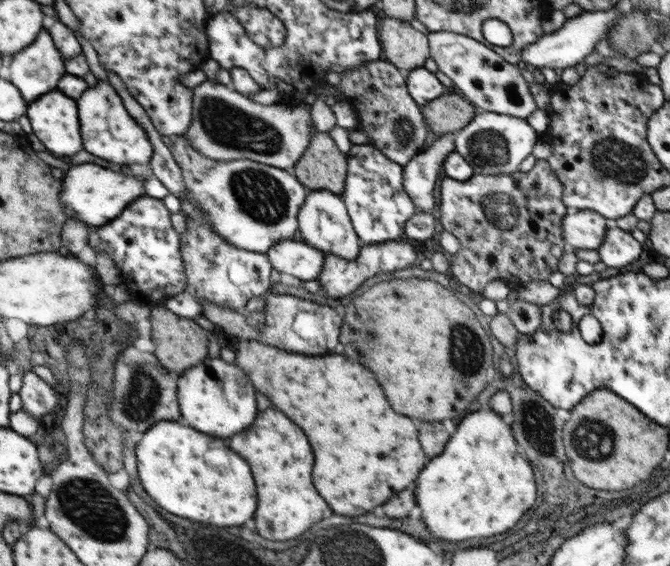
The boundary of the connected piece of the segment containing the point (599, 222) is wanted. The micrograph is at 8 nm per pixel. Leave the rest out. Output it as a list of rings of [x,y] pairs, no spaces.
[[[591,210],[564,215],[562,238],[568,250],[598,250],[606,236],[606,219]]]

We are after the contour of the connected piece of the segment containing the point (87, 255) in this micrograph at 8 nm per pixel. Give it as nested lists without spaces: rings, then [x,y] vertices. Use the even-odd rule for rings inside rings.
[[[72,217],[66,219],[64,230],[61,232],[61,245],[66,246],[73,255],[94,266],[96,255],[88,243],[88,238],[88,225],[84,221]]]

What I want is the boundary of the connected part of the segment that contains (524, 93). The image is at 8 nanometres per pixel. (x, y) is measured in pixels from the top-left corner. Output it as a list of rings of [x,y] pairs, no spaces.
[[[430,32],[426,36],[429,41],[430,57],[436,62],[438,69],[451,78],[453,87],[458,87],[464,98],[479,112],[495,112],[526,119],[538,109],[528,82],[522,77],[519,68],[506,62],[491,48],[474,38],[454,32]]]

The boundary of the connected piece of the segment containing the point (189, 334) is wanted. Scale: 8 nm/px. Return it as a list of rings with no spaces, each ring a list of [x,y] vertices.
[[[163,302],[151,306],[151,342],[156,344],[155,356],[164,369],[180,375],[190,367],[208,358],[209,333],[190,318],[184,318],[168,310]]]

